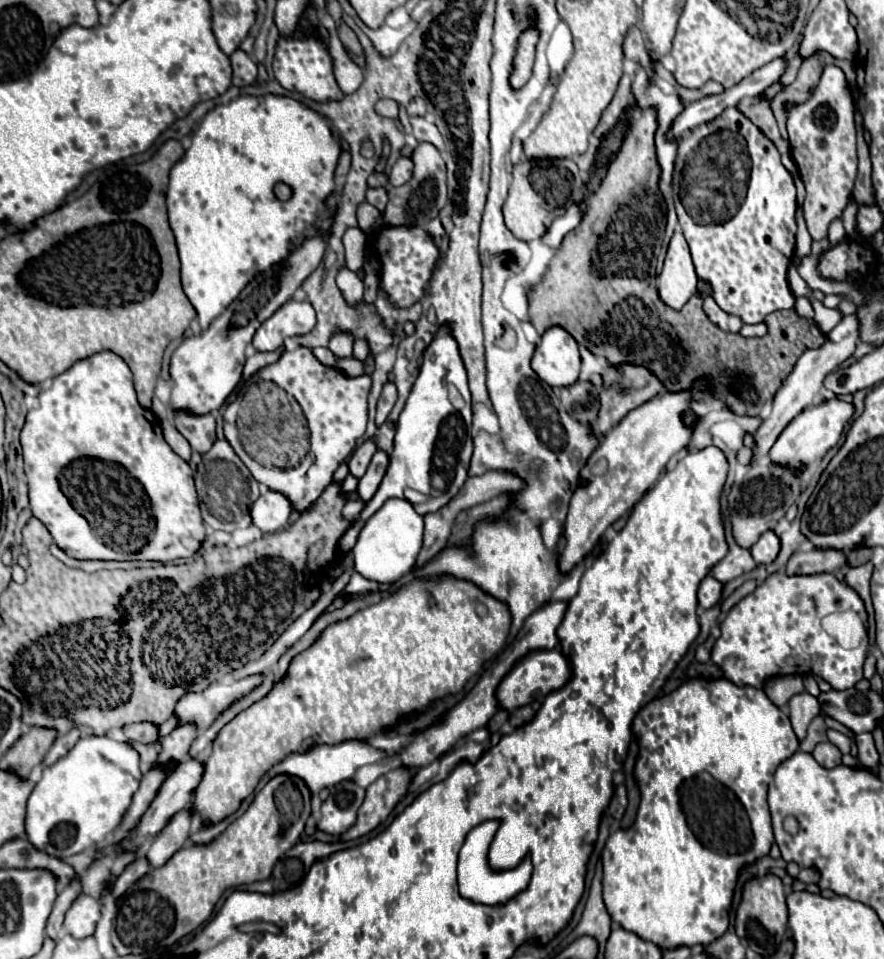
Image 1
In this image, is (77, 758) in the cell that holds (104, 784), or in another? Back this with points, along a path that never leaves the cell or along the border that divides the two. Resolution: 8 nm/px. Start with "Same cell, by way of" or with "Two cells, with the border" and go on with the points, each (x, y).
Same cell, by way of (93, 770)

